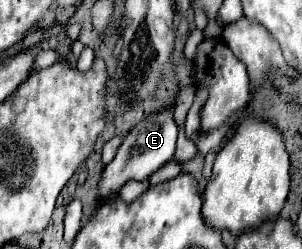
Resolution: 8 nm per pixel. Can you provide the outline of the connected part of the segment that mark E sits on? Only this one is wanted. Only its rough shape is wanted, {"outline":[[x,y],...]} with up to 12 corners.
{"outline":[[172,108],[130,130],[106,164],[98,194],[146,180],[172,160]]}

